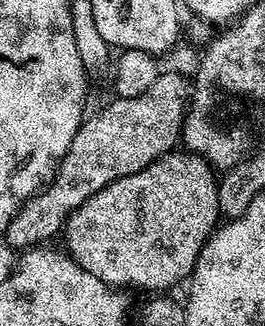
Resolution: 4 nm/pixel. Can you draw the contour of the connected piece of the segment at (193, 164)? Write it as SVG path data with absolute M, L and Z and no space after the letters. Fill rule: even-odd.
M172 150L145 170L117 178L105 190L97 190L93 198L81 202L63 225L61 240L67 243L67 255L89 270L93 278L123 290L148 288L151 294L159 294L190 277L205 242L220 223L218 193L217 172L209 161L186 150Z

